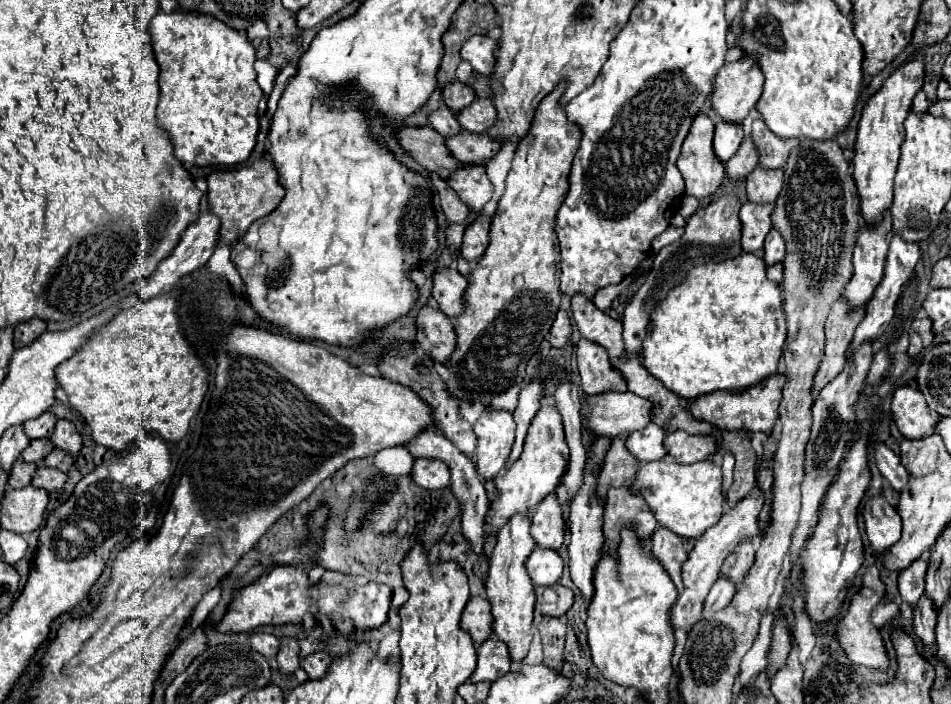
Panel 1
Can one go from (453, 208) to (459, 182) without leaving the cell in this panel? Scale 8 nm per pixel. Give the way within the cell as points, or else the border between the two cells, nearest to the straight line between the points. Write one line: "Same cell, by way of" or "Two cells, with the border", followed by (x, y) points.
Two cells, with the border (446, 181), (448, 186), (460, 197), (460, 200), (466, 206), (469, 206), (470, 210)

